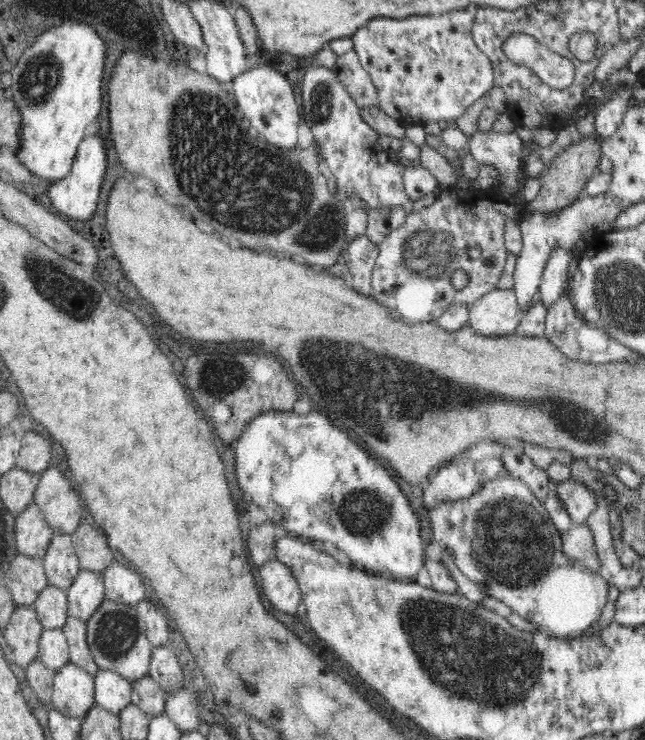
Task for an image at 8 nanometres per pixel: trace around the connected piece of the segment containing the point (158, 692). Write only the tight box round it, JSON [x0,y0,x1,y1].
[131,674,168,717]

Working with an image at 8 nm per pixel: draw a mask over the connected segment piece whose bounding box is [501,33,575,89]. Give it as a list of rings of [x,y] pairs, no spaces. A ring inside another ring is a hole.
[[[526,33],[511,34],[503,42],[501,49],[511,68],[528,69],[554,89],[564,89],[575,79],[575,66],[567,56],[556,54]]]

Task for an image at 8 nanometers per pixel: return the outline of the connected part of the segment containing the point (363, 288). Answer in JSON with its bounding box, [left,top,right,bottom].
[343,235,379,296]

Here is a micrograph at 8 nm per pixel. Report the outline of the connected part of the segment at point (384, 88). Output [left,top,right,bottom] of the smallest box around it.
[351,8,494,124]

